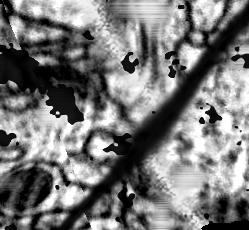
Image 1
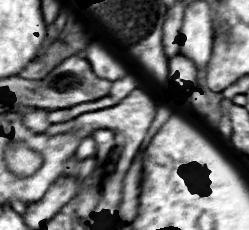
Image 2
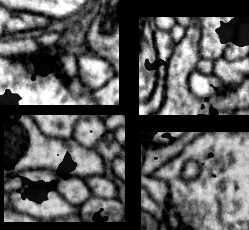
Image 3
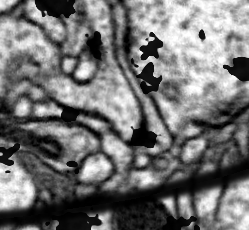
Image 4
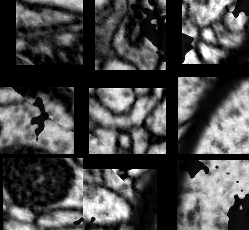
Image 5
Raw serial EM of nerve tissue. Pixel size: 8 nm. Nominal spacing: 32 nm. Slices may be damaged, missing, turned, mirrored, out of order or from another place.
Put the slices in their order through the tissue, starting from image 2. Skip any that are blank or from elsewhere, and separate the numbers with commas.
2, 5, 4, 3, 1

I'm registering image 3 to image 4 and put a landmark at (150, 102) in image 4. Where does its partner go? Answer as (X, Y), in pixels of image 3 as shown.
(177, 151)

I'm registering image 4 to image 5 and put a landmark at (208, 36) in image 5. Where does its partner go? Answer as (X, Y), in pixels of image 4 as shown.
(70, 66)

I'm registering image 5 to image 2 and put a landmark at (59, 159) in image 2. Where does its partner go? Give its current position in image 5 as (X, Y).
(206, 14)

